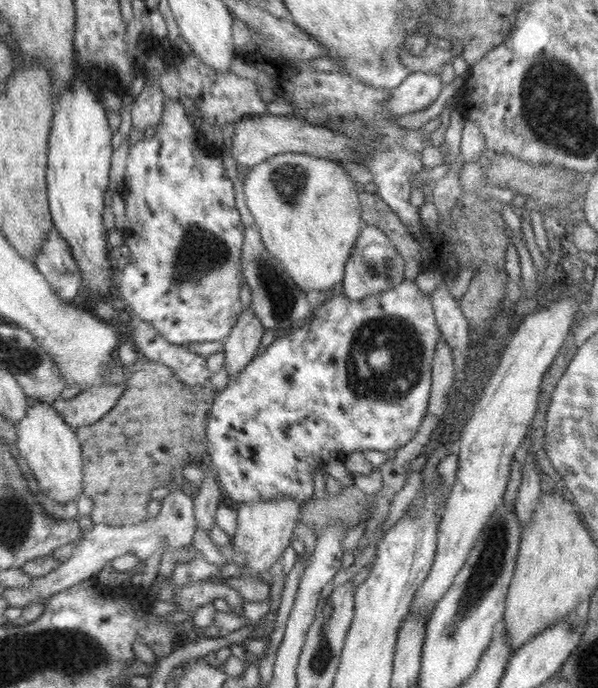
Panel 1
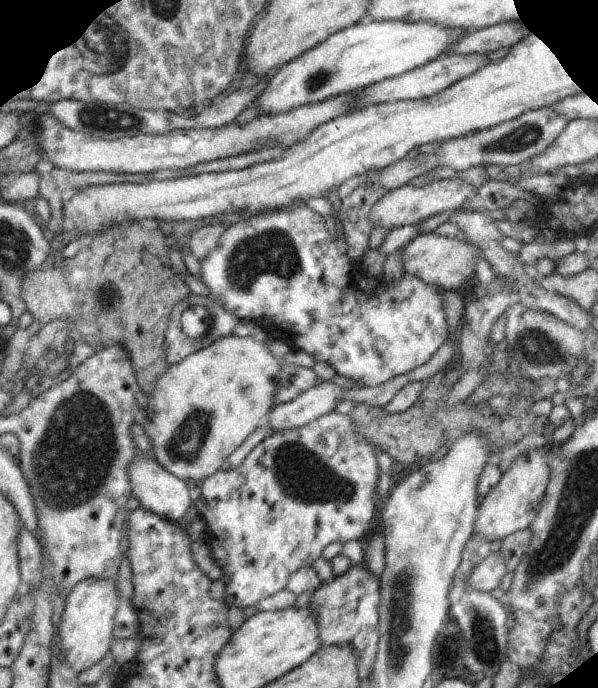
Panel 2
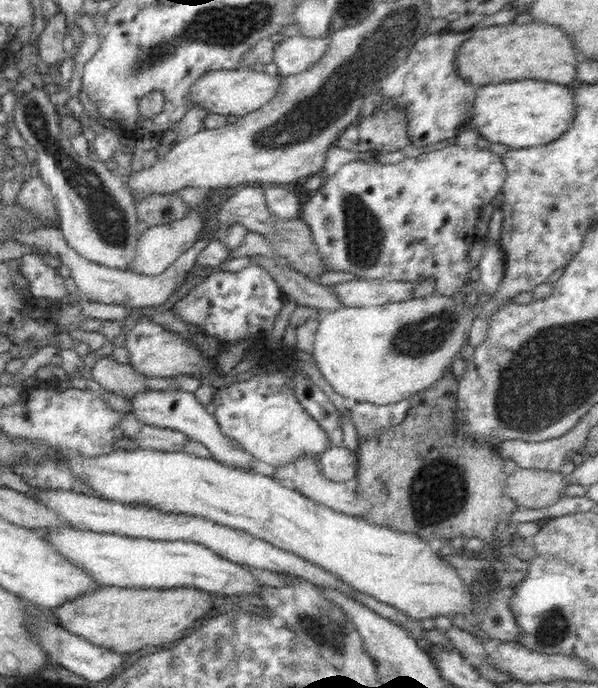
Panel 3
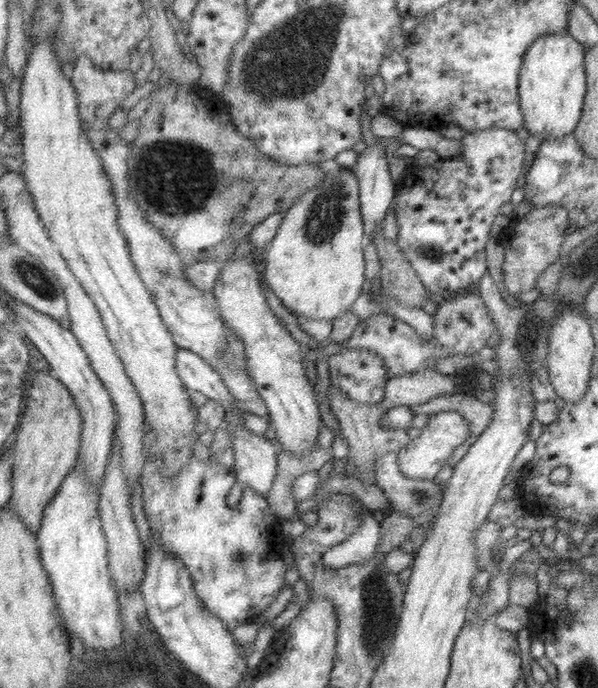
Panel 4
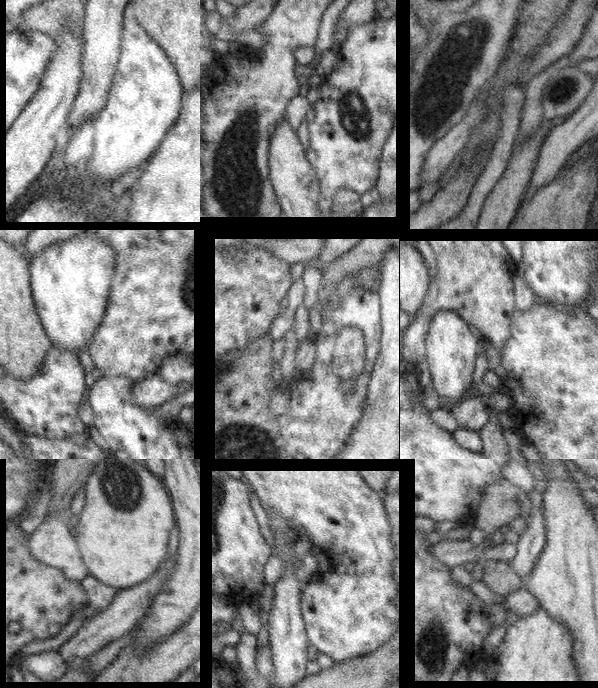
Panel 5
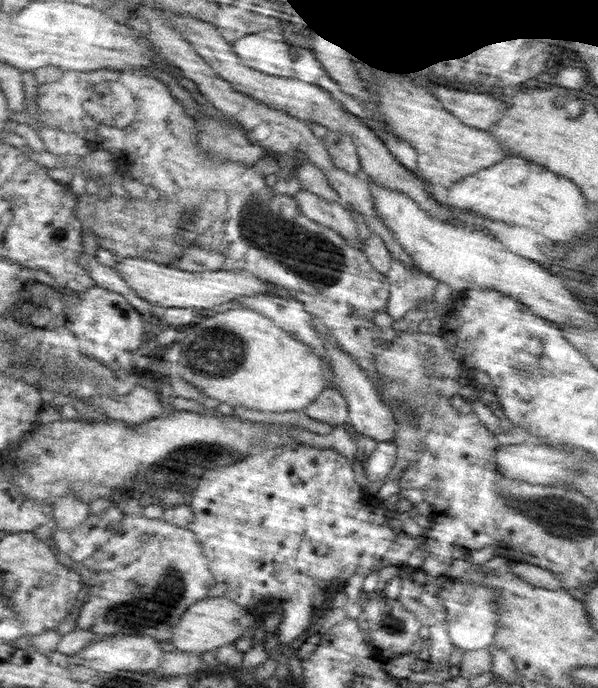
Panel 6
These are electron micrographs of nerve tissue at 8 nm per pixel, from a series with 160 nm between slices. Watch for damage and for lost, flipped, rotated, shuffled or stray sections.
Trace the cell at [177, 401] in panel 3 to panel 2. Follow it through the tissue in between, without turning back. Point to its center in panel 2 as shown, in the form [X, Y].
[408, 205]

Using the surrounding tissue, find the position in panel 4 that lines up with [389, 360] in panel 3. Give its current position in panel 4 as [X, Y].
[311, 230]

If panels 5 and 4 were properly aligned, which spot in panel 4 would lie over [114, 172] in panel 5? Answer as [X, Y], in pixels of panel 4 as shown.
[73, 587]

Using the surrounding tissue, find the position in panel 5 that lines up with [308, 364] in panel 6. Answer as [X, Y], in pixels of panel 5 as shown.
[140, 582]

